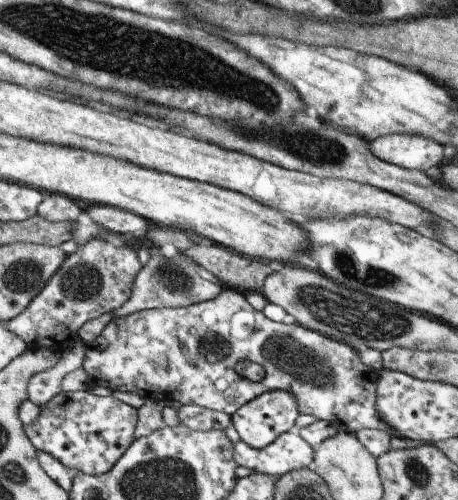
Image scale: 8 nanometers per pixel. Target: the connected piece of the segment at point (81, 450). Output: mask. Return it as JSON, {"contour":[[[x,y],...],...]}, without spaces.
{"contour":[[[87,389],[68,393],[60,391],[46,405],[39,406],[39,417],[31,424],[25,425],[25,430],[40,452],[46,452],[58,458],[73,472],[81,471],[89,476],[99,476],[110,472],[134,443],[137,438],[135,431],[138,423],[138,409],[112,396],[94,395]]]}

